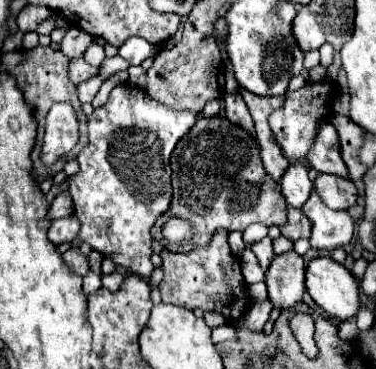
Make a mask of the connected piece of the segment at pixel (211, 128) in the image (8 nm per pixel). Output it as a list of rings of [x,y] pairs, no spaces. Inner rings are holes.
[[[200,117],[194,129],[182,137],[172,153],[172,187],[174,197],[170,209],[156,221],[152,237],[170,251],[190,251],[192,243],[208,245],[216,229],[244,231],[250,223],[264,223],[266,227],[286,223],[286,199],[278,189],[278,183],[268,177],[262,167],[260,147],[252,135],[242,127],[230,123],[226,117]],[[178,217],[192,223],[194,235],[190,243],[170,243],[162,235],[162,227],[168,219]]]

